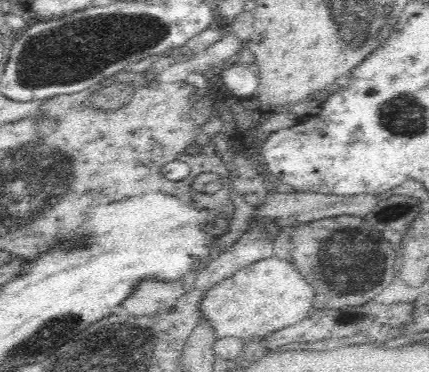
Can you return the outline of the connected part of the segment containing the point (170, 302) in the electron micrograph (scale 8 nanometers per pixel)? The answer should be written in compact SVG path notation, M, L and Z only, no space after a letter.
M180 280L178 282L142 282L134 294L124 300L120 312L133 317L152 316L152 314L164 314L174 310L180 294Z

